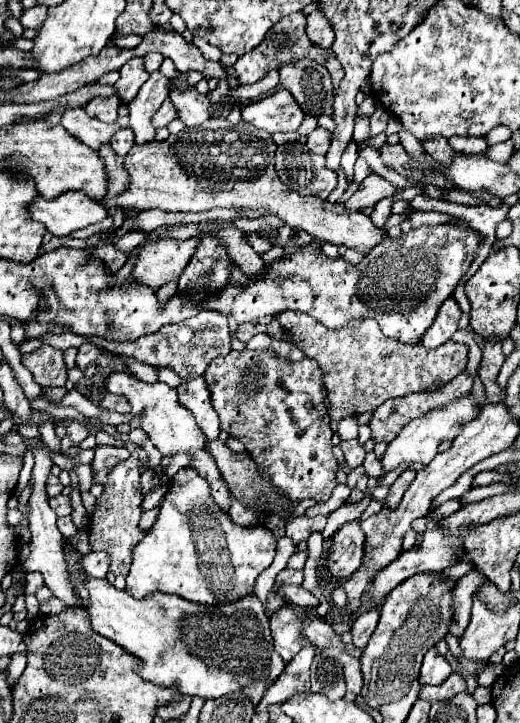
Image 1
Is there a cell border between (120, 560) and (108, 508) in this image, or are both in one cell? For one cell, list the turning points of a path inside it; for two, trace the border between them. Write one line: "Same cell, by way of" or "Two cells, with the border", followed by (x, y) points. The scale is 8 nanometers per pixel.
Same cell, by way of (122, 533)

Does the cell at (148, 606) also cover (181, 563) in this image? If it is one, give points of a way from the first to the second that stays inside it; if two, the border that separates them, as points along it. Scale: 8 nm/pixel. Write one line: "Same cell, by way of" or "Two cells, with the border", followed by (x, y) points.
Two cells, with the border (126, 589), (129, 595), (136, 598), (142, 598), (142, 596), (148, 595), (153, 591), (164, 591), (165, 593), (180, 595), (183, 599), (200, 604)

